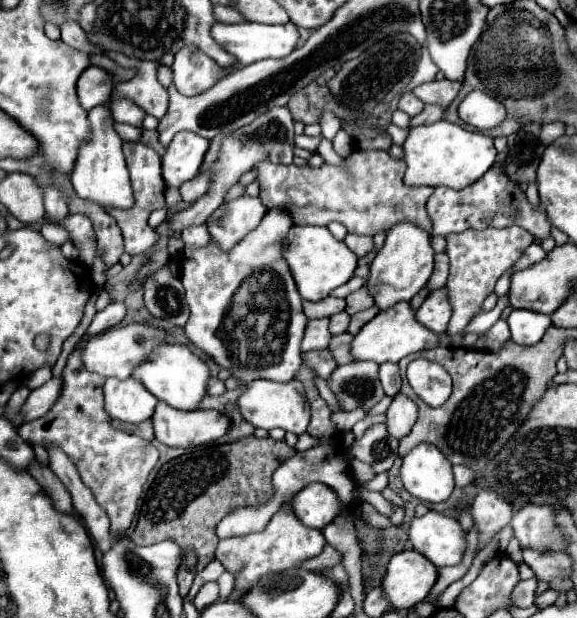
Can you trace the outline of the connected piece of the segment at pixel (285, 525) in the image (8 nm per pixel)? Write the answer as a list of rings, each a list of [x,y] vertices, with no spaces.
[[[282,507],[266,525],[262,533],[246,535],[246,537],[230,537],[220,539],[216,547],[216,559],[234,575],[242,571],[242,587],[236,587],[230,595],[230,599],[238,599],[238,595],[244,595],[252,583],[258,583],[268,573],[280,573],[284,569],[296,567],[300,561],[310,559],[318,555],[324,547],[326,539],[320,529],[310,529],[298,521],[296,515],[288,507]]]

